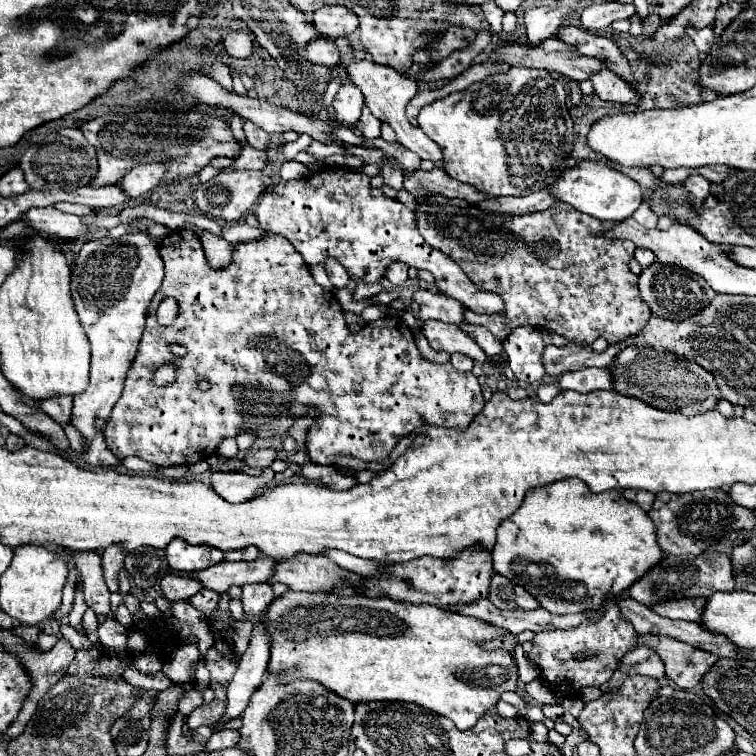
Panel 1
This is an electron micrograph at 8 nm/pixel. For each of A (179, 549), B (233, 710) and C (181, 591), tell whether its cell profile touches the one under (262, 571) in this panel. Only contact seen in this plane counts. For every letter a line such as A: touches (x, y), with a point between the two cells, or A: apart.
A: touches (209, 566)
B: apart
C: touches (198, 581)

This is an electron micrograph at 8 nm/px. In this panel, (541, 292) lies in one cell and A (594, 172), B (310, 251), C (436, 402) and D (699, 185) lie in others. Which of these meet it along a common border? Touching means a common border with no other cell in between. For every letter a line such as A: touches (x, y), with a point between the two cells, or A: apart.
A: touches (585, 213)
B: touches (461, 270)
C: apart
D: apart

